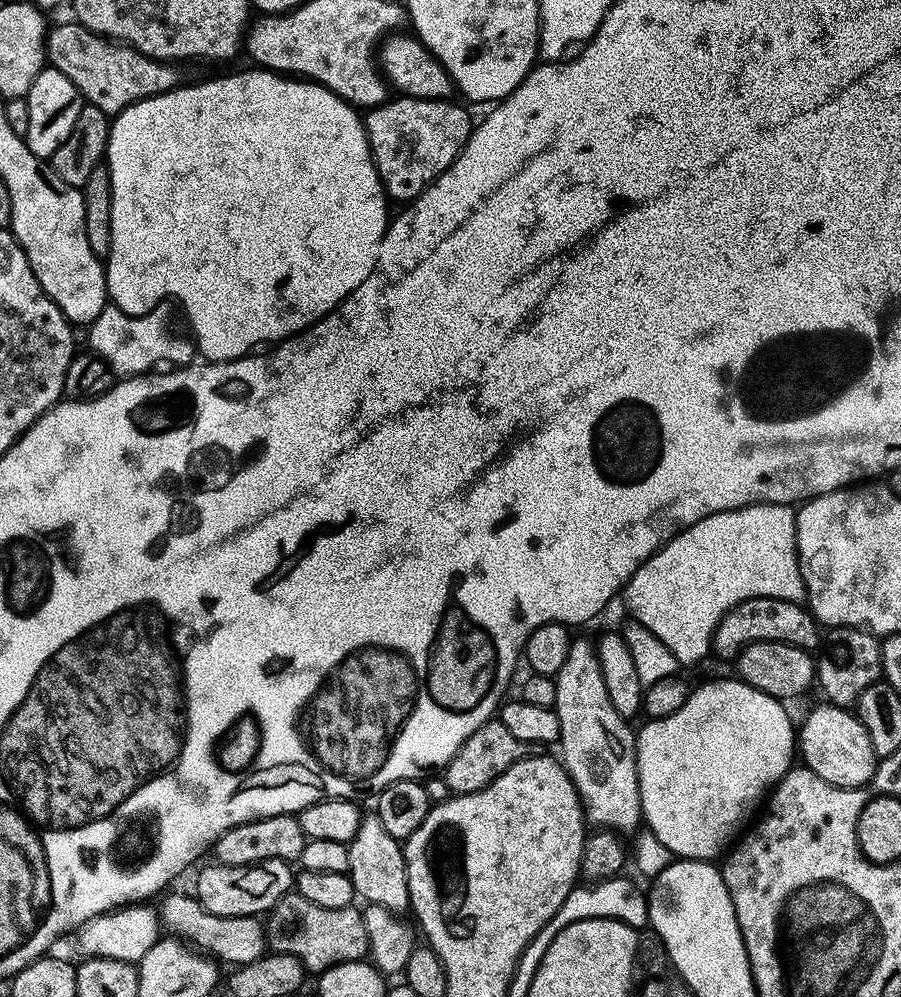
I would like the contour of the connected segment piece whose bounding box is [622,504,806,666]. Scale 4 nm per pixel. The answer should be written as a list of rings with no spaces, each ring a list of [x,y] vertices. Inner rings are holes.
[[[751,504],[748,508],[735,508],[729,512],[719,512],[710,518],[702,518],[696,524],[691,524],[689,528],[683,529],[674,539],[668,541],[663,548],[658,549],[650,559],[648,559],[635,574],[629,578],[626,587],[622,592],[622,600],[628,603],[628,608],[632,611],[631,619],[642,625],[654,638],[658,638],[674,654],[677,665],[696,664],[704,655],[709,655],[712,646],[712,635],[717,625],[720,624],[726,613],[732,608],[736,608],[743,600],[753,600],[759,596],[774,598],[775,600],[791,600],[800,602],[805,599],[804,579],[800,573],[800,560],[796,557],[796,512],[786,504]]]

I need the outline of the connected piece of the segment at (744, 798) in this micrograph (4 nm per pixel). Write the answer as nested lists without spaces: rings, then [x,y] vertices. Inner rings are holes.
[[[739,678],[731,679],[712,680],[709,684],[702,685],[701,688],[693,687],[689,691],[686,702],[682,702],[682,706],[678,710],[674,710],[669,716],[663,716],[657,720],[649,719],[647,721],[648,725],[636,732],[636,769],[638,770],[638,782],[640,783],[642,820],[647,831],[654,833],[658,842],[662,842],[662,846],[669,848],[673,857],[676,858],[703,860],[705,862],[715,861],[717,859],[715,856],[718,855],[717,857],[719,857],[737,839],[741,829],[753,819],[752,811],[756,807],[758,807],[757,809],[761,807],[765,797],[771,793],[772,789],[776,787],[776,783],[787,774],[788,769],[793,767],[794,764],[794,753],[798,748],[798,732],[794,727],[794,720],[792,724],[787,710],[784,709],[787,707],[770,694],[762,694],[762,690],[744,683],[743,680]]]

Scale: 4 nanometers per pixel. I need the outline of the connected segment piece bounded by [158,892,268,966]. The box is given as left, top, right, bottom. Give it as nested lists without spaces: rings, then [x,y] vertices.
[[[178,892],[169,894],[161,897],[162,904],[158,906],[161,925],[167,933],[192,943],[205,953],[210,952],[224,962],[232,963],[232,966],[258,961],[267,953],[267,933],[259,917],[212,915],[193,895],[186,896]]]

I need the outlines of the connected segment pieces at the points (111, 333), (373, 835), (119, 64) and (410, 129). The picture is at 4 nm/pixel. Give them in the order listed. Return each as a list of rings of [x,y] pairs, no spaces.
[[[109,303],[102,314],[98,314],[98,318],[87,325],[86,332],[87,347],[106,361],[120,378],[143,376],[157,366],[187,366],[198,356],[198,349],[191,339],[172,336],[168,329],[168,312],[164,306],[157,306],[143,314],[133,314]]]
[[[374,814],[363,817],[358,826],[358,834],[347,843],[348,870],[352,885],[356,887],[356,896],[368,904],[377,904],[388,908],[394,914],[404,914],[410,908],[408,898],[408,871],[404,865],[404,849],[401,841],[395,840],[382,826]]]
[[[79,22],[72,24],[60,24],[49,27],[46,37],[46,60],[51,67],[56,68],[80,91],[81,97],[87,103],[98,106],[110,118],[115,118],[119,112],[129,108],[131,104],[136,104],[146,98],[154,98],[157,93],[155,87],[152,88],[152,68],[156,68],[158,61],[142,54],[137,48],[130,47],[129,44],[108,39],[107,36],[99,36],[97,32]]]
[[[400,96],[379,104],[363,117],[372,161],[376,163],[385,193],[393,201],[411,202],[423,194],[424,189],[452,165],[466,146],[474,120],[468,117],[462,105],[456,103]]]

